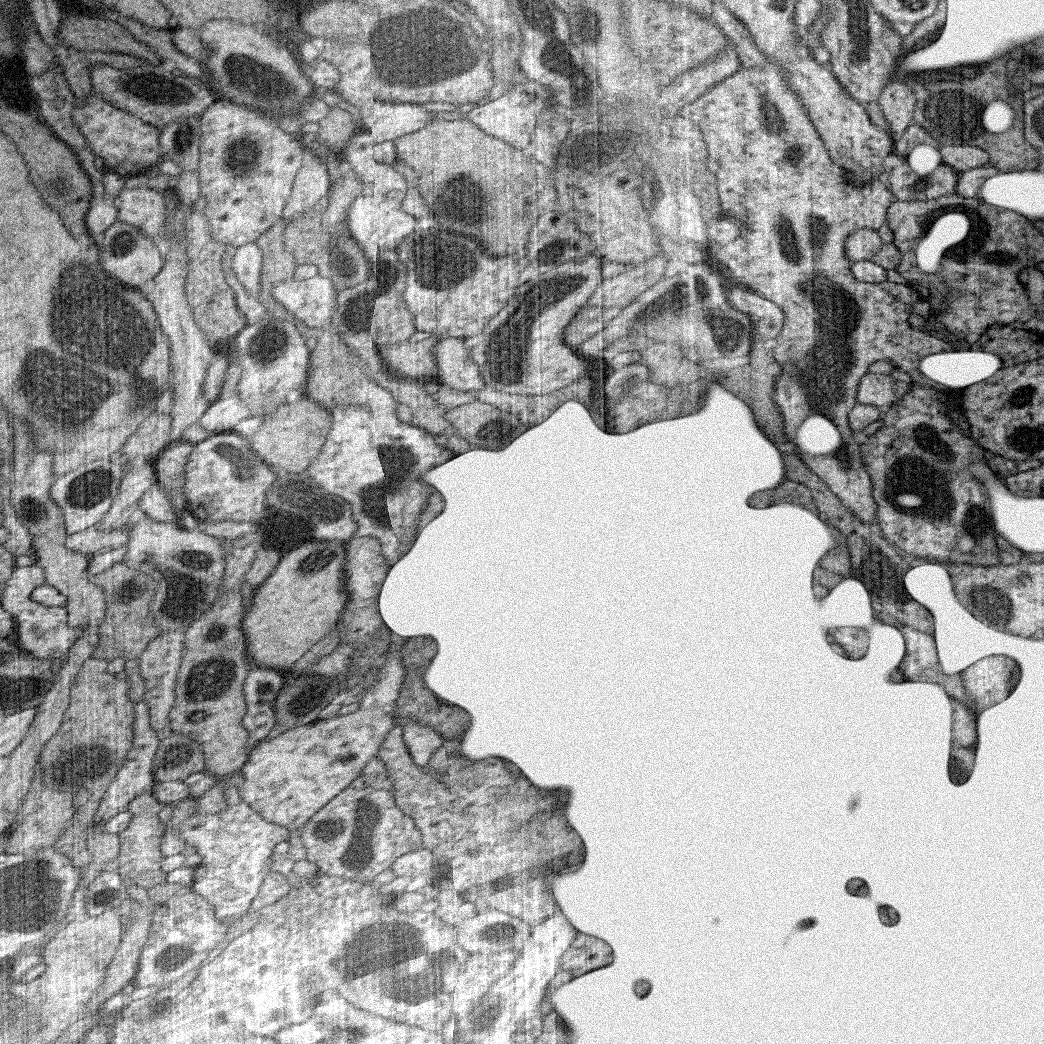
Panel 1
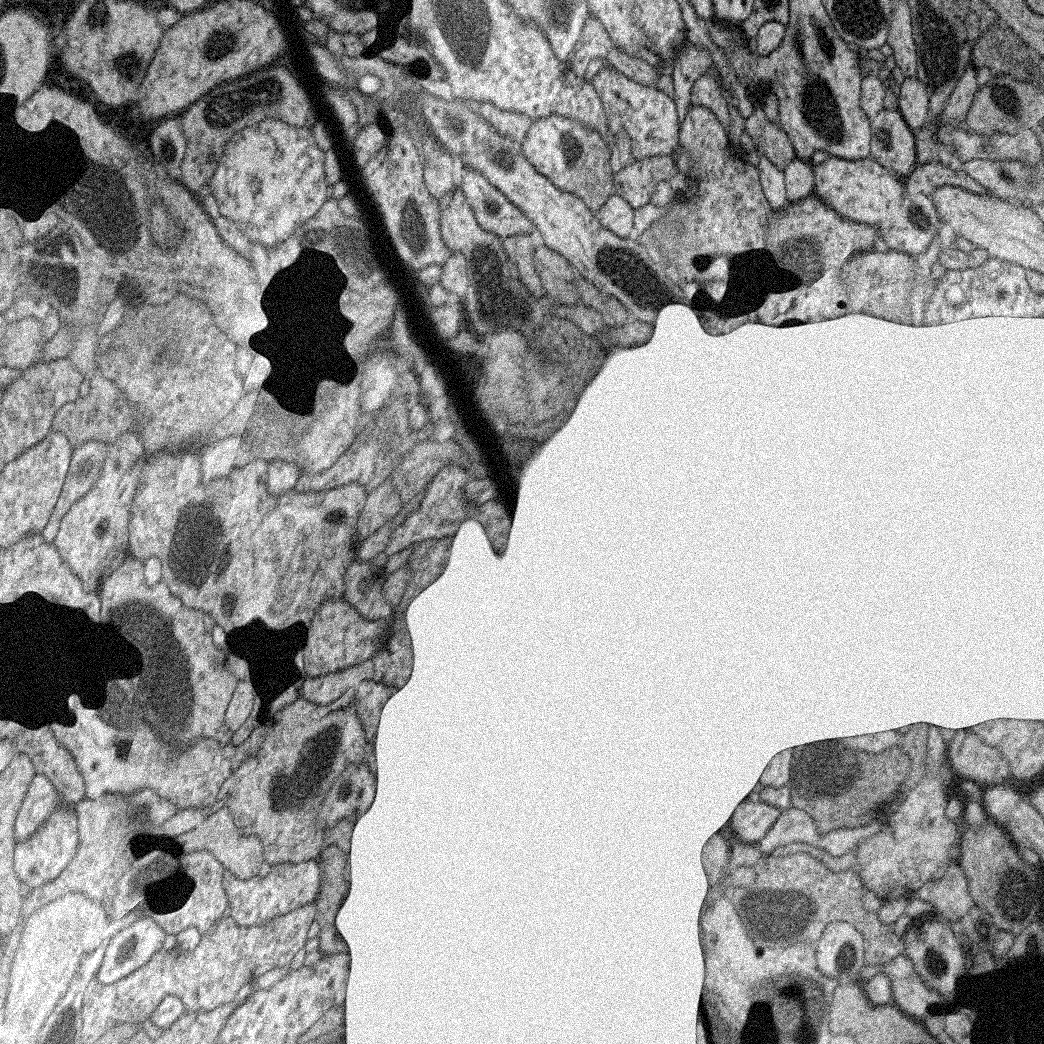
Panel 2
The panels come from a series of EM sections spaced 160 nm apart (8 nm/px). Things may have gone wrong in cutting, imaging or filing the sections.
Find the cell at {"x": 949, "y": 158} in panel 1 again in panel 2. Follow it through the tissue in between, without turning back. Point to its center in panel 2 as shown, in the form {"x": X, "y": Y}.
{"x": 913, "y": 99}

